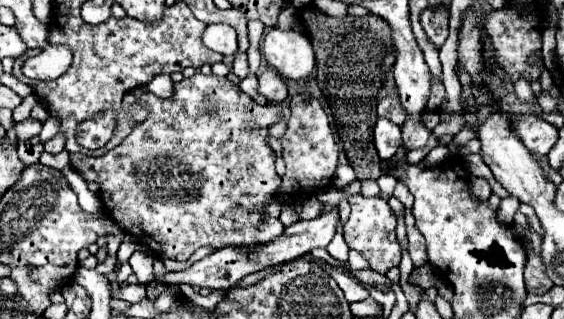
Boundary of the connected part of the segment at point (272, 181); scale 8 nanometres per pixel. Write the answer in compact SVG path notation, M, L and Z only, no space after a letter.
M194 74L176 82L170 98L160 98L152 92L144 92L140 98L128 94L124 98L124 108L130 110L132 106L146 108L148 118L138 122L122 144L100 158L70 154L72 168L86 180L100 184L104 210L108 210L120 228L136 236L136 240L154 254L172 260L188 260L198 248L252 248L284 234L284 226L278 218L260 212L264 204L262 196L274 196L280 186L280 176L274 170L276 154L266 144L266 128L282 116L278 104L258 106L240 92L236 84L226 80L222 86L208 86L208 76Z

